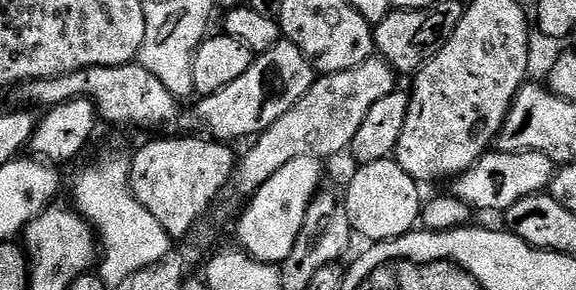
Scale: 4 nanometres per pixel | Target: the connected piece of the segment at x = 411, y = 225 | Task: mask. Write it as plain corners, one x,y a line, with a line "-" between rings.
393,158
360,164
354,169
351,181
347,184
345,191
345,210
349,214
352,233
356,237
364,236
367,242
378,242
380,240
395,240
398,236
412,231
421,220
421,199
419,200
420,185

